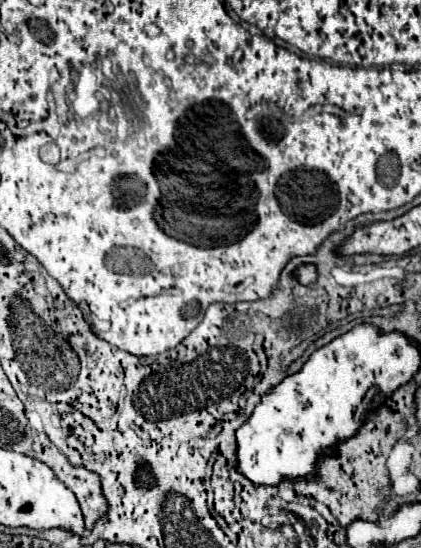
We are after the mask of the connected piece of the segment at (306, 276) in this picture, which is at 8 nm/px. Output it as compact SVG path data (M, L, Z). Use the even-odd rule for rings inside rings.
M311 264L301 266L301 268L297 270L297 278L299 278L301 284L311 284L311 282L315 282L315 278L317 278L317 274L315 274L315 266L311 266Z

